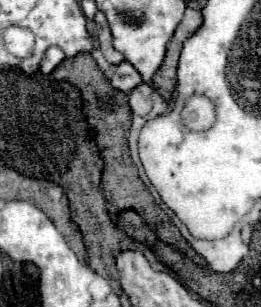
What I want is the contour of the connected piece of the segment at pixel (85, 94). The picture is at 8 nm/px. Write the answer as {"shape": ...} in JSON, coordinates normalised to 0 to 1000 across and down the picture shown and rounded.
{"shape":[[[299,173],[291,186],[245,192],[222,212],[215,244],[245,251],[261,270],[276,270],[284,283],[299,283],[307,303],[314,303],[322,375],[330,375],[337,401],[360,414],[360,427],[368,427],[368,472],[375,472],[383,505],[398,518],[391,629],[398,629],[406,655],[437,661],[452,681],[521,681],[521,694],[559,720],[559,733],[628,792],[659,798],[667,811],[682,811],[713,837],[728,837],[751,863],[789,870],[789,850],[720,798],[720,785],[690,765],[690,752],[674,746],[674,733],[659,733],[659,720],[644,713],[644,700],[590,661],[575,622],[559,616],[559,603],[536,590],[536,577],[521,564],[521,537],[506,531],[498,492],[490,492],[490,420],[498,420],[498,388],[506,388],[506,362],[490,349],[490,309],[460,303],[452,290],[437,290],[421,277],[421,264],[406,257],[406,244],[368,218],[368,199],[352,192],[345,173]]]}

